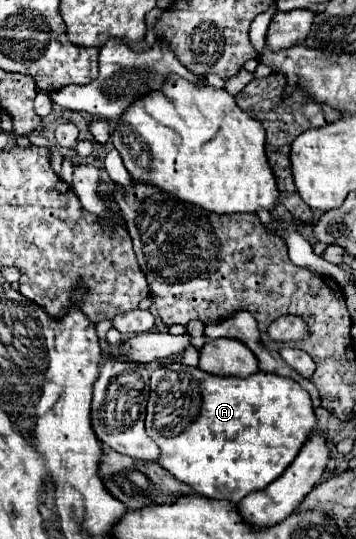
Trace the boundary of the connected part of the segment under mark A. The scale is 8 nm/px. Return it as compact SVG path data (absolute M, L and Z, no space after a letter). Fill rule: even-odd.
M168 364L168 366L160 366L158 370L154 370L154 374L150 378L150 398L148 398L148 408L146 408L146 432L148 432L148 436L162 450L160 464L162 464L164 470L168 470L170 474L174 474L180 482L188 484L196 494L206 496L206 498L226 498L230 502L240 502L246 494L266 488L270 482L274 482L290 466L290 462L300 452L302 444L310 438L314 426L316 426L316 416L314 416L314 410L312 410L312 402L310 402L308 392L300 384L296 384L294 380L282 378L278 374L256 372L256 374L248 376L248 378L212 376L212 374L202 372L200 368L190 368L190 366L184 366L184 364ZM182 430L186 430L186 436L178 436Z

